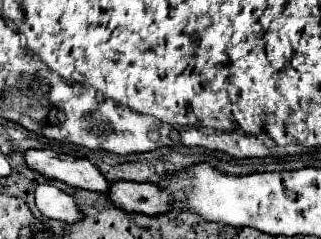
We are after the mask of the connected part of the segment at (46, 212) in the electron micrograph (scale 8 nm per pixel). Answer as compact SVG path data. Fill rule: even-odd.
M38 184L36 188L36 208L40 210L42 216L52 218L52 220L62 220L62 222L78 222L82 218L78 206L74 200L60 192L52 184Z

